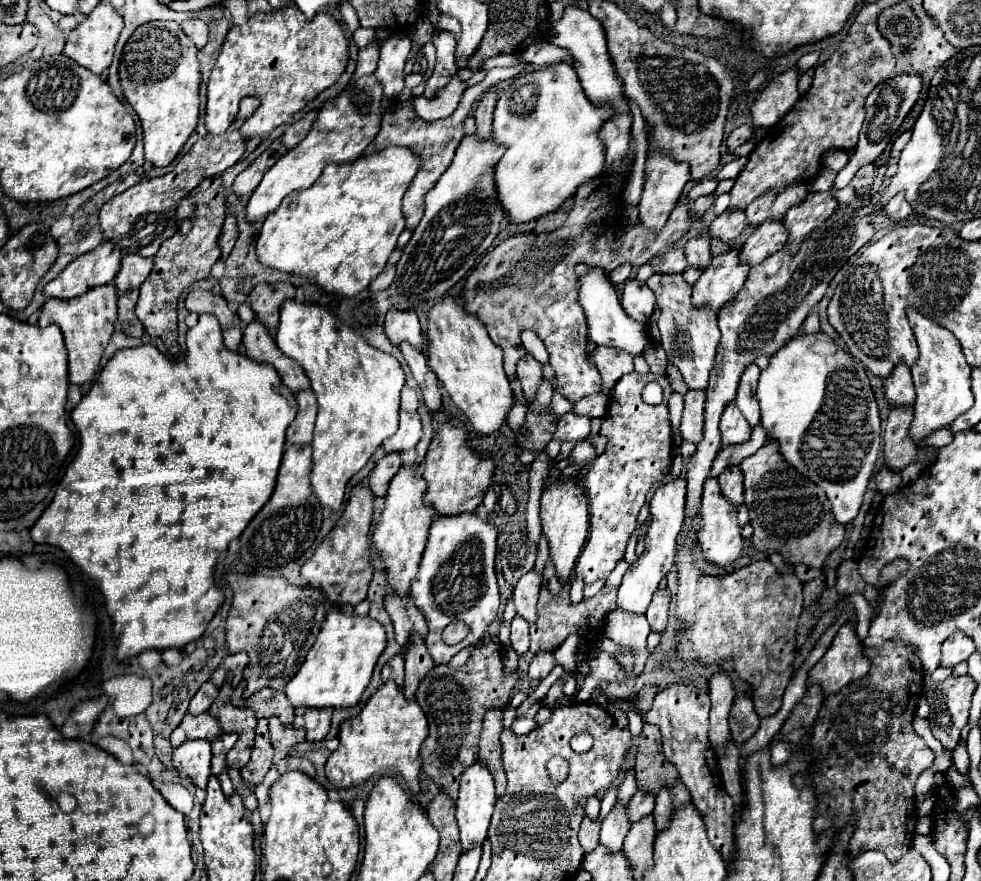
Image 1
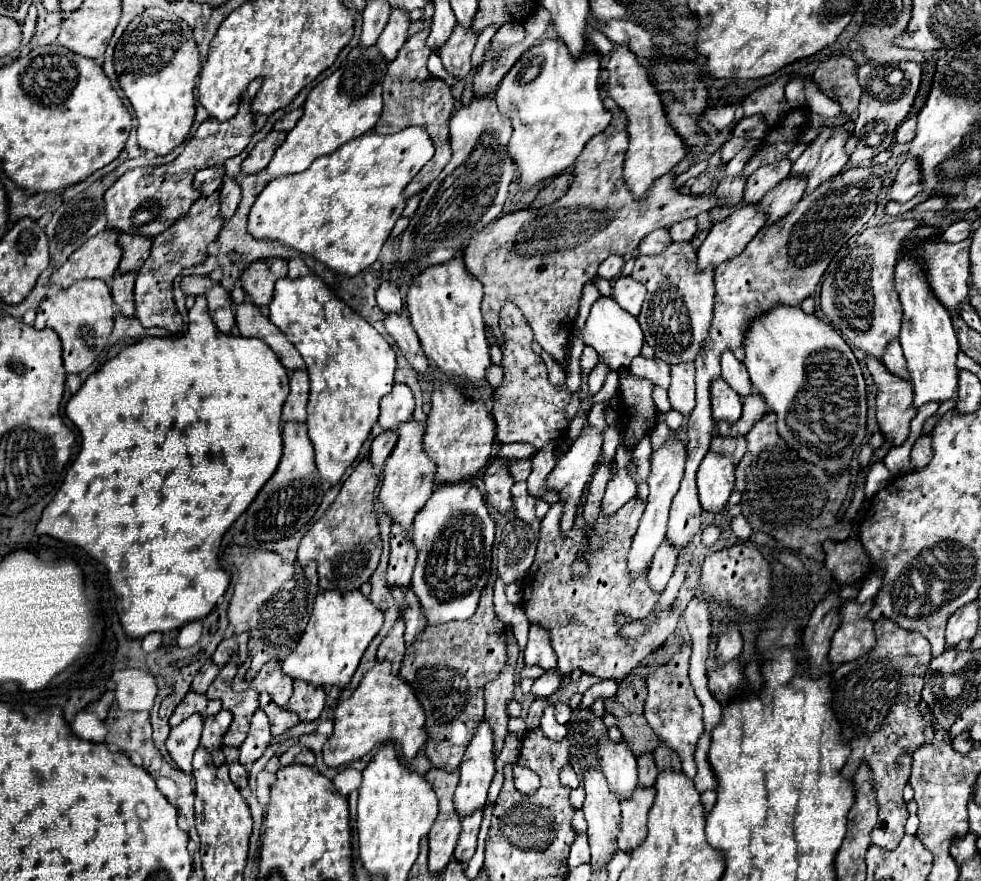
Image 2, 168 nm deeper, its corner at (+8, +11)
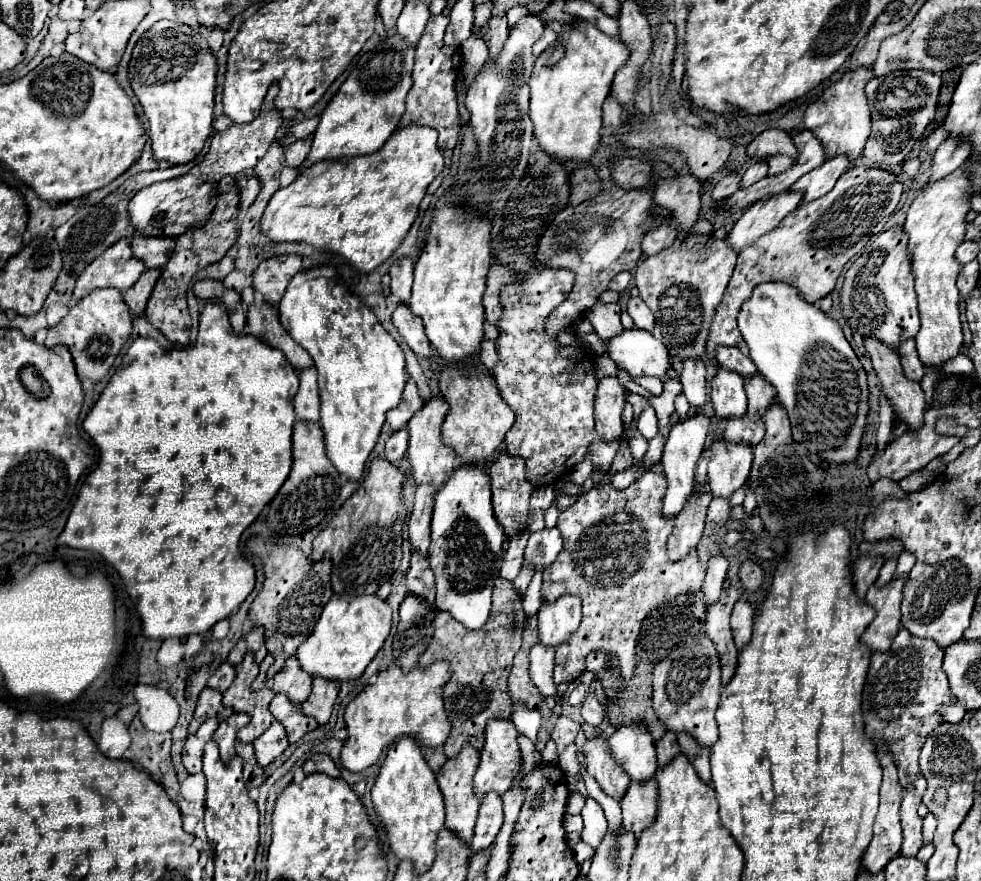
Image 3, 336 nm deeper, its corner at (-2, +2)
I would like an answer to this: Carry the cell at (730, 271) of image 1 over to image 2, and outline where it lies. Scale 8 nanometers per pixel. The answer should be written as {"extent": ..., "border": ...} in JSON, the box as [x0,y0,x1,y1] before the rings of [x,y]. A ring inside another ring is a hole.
{"extent":[698,205,766,269],"border":[[[742,205],[738,211],[730,213],[726,219],[714,223],[708,237],[698,249],[698,269],[706,265],[718,267],[722,261],[738,255],[750,239],[764,227],[766,211],[756,205]]]}

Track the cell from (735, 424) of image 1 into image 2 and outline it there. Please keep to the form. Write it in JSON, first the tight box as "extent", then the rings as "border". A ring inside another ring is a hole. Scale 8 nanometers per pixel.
{"extent":[710,377,742,421],"border":[[[718,377],[714,383],[710,383],[710,399],[712,399],[712,417],[716,421],[738,421],[742,413],[742,401],[738,393]]]}

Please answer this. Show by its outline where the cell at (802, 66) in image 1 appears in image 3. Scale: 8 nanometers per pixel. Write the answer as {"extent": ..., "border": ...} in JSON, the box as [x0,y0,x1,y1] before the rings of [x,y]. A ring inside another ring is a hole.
{"extent":[804,68,874,166],"border":[[[860,68],[860,70],[846,72],[830,88],[826,88],[824,94],[816,102],[808,104],[804,112],[804,124],[808,130],[812,130],[820,138],[826,150],[826,160],[842,154],[848,158],[852,166],[862,154],[864,144],[870,136],[870,108],[866,104],[866,94],[864,94],[864,86],[870,78],[874,78],[872,68]]]}

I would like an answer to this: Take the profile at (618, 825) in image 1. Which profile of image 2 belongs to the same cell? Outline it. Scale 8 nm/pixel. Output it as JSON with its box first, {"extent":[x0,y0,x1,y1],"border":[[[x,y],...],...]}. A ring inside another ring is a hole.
{"extent":[596,739,638,797],"border":[[[624,739],[616,741],[598,741],[596,759],[600,765],[600,771],[606,775],[610,789],[618,793],[620,797],[628,797],[636,785],[638,785],[638,771],[636,771],[636,757],[630,753]]]}

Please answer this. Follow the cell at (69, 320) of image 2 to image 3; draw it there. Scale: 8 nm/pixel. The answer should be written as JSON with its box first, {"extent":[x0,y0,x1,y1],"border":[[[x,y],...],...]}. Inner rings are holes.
{"extent":[46,288,132,382],"border":[[[102,288],[84,296],[76,306],[70,308],[70,312],[56,326],[48,328],[46,346],[56,344],[68,346],[74,358],[78,378],[100,382],[114,364],[116,354],[126,344],[130,332],[132,332],[132,316],[122,294],[116,288]]]}

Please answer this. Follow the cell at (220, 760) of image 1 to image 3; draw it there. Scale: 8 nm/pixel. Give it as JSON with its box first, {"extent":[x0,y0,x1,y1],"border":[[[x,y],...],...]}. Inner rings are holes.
{"extent":[212,714,250,764],"border":[[[232,714],[230,718],[222,720],[218,730],[214,732],[212,740],[220,748],[220,758],[224,764],[228,764],[234,758],[234,742],[236,742],[236,732],[244,728],[250,722],[248,714]]]}

